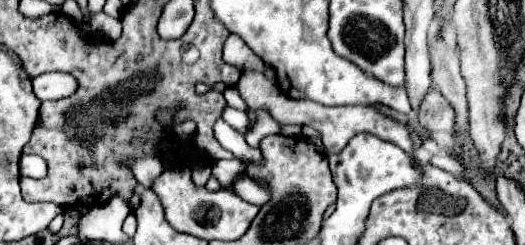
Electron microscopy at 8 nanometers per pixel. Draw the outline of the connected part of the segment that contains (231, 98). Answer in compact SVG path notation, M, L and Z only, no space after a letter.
M226 87L226 89L224 89L224 99L226 99L226 103L228 103L230 107L234 107L234 109L240 109L240 111L246 111L246 109L248 109L248 105L244 103L244 99L240 97L240 93L238 93L236 87Z

